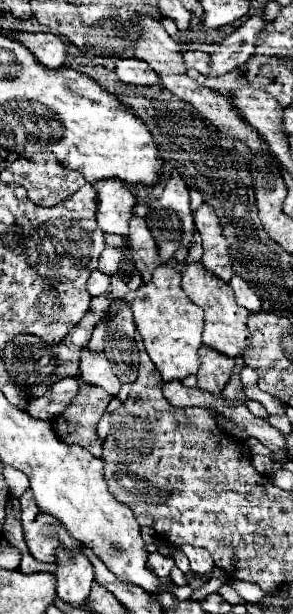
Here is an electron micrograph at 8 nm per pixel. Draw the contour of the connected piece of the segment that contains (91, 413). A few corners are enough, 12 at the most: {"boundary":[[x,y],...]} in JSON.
{"boundary":[[83,383],[65,411],[51,421],[63,443],[101,457],[97,423],[111,395]]}

